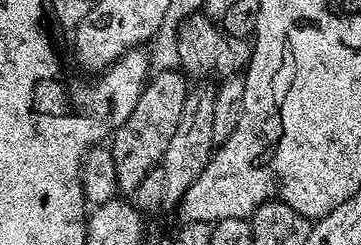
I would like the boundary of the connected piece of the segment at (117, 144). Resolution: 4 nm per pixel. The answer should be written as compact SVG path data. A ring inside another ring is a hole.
M157 71L144 84L142 97L134 105L134 113L111 136L110 146L114 157L114 170L118 173L118 188L124 193L135 193L142 177L150 169L161 166L163 153L169 148L169 142L177 131L179 117L190 88L189 76L184 71Z

